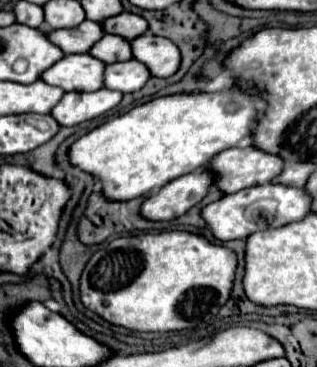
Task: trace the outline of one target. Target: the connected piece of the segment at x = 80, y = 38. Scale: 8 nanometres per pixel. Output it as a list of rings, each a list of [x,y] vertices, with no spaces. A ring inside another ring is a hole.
[[[84,20],[76,28],[68,28],[68,30],[50,30],[50,38],[54,38],[58,46],[62,46],[64,54],[84,54],[102,36],[104,36],[102,24],[94,20]]]

